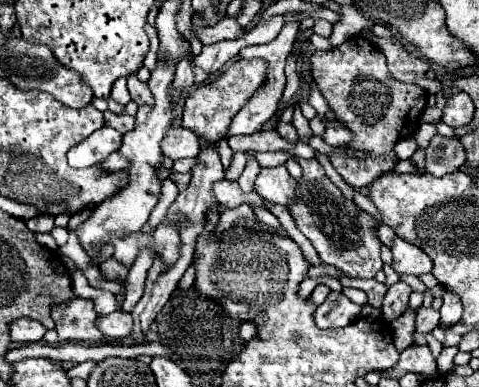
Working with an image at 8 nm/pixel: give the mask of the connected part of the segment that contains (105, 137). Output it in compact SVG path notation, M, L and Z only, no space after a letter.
M103 126L101 130L95 130L89 138L75 144L67 152L69 166L73 168L89 168L95 164L101 164L111 152L115 152L121 144L121 134L113 128Z

